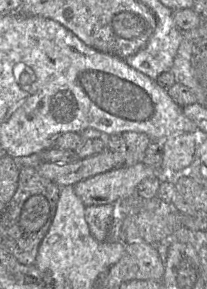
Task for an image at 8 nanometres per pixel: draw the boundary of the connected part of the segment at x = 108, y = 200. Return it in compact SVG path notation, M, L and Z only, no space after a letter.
M143 162L118 166L76 183L73 188L85 206L116 204L135 194L137 186L150 176L159 176L160 169Z

